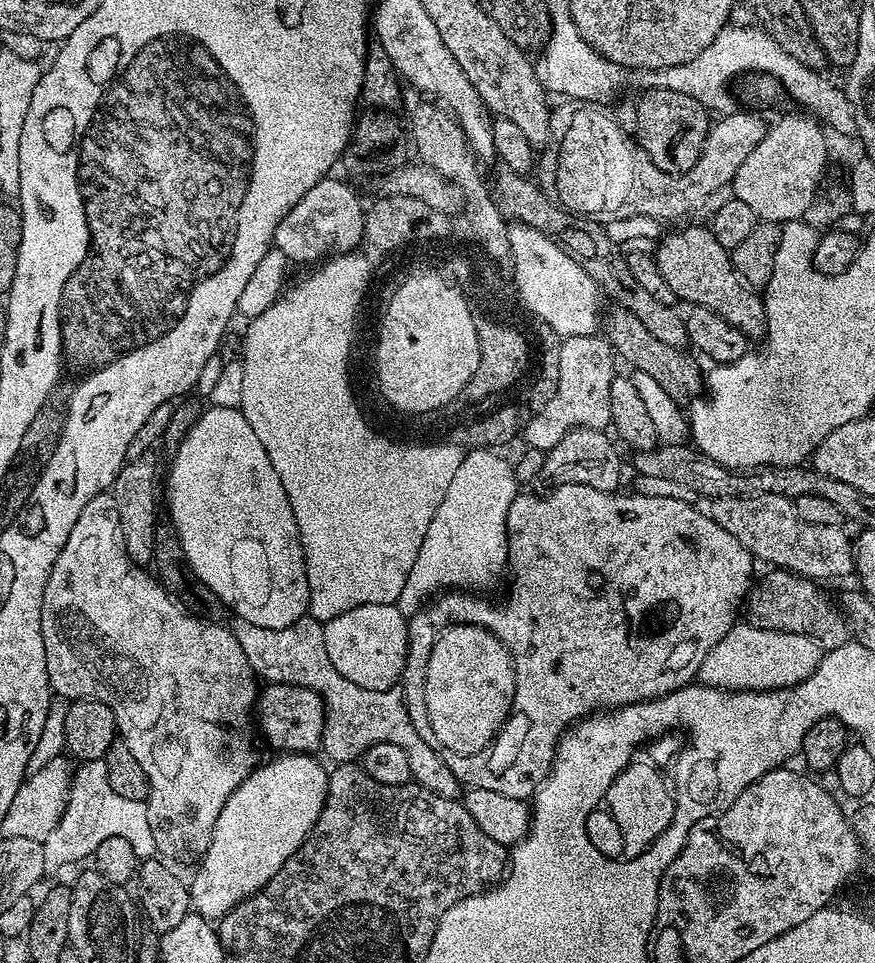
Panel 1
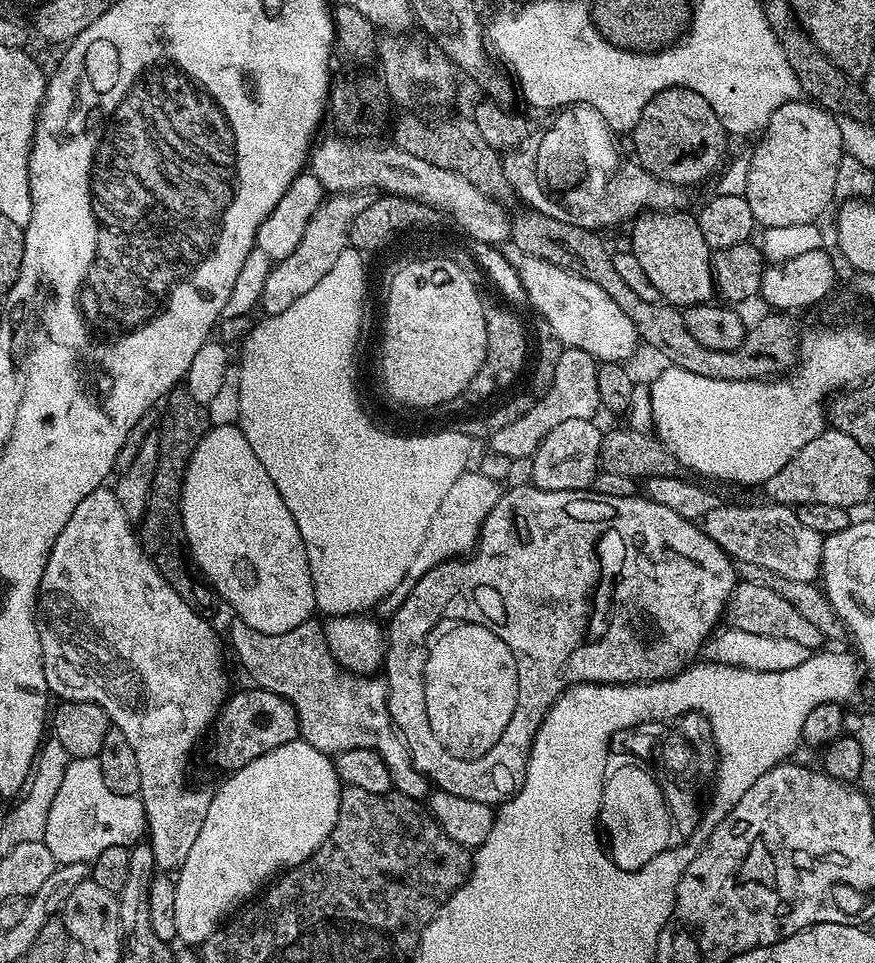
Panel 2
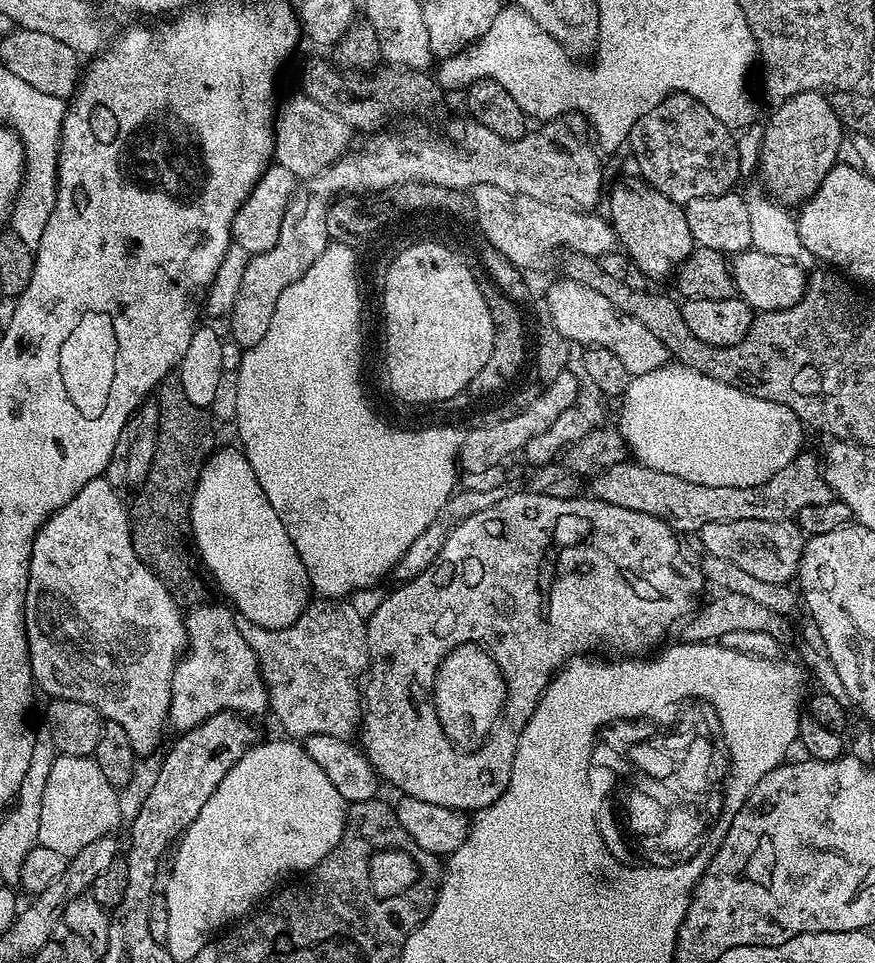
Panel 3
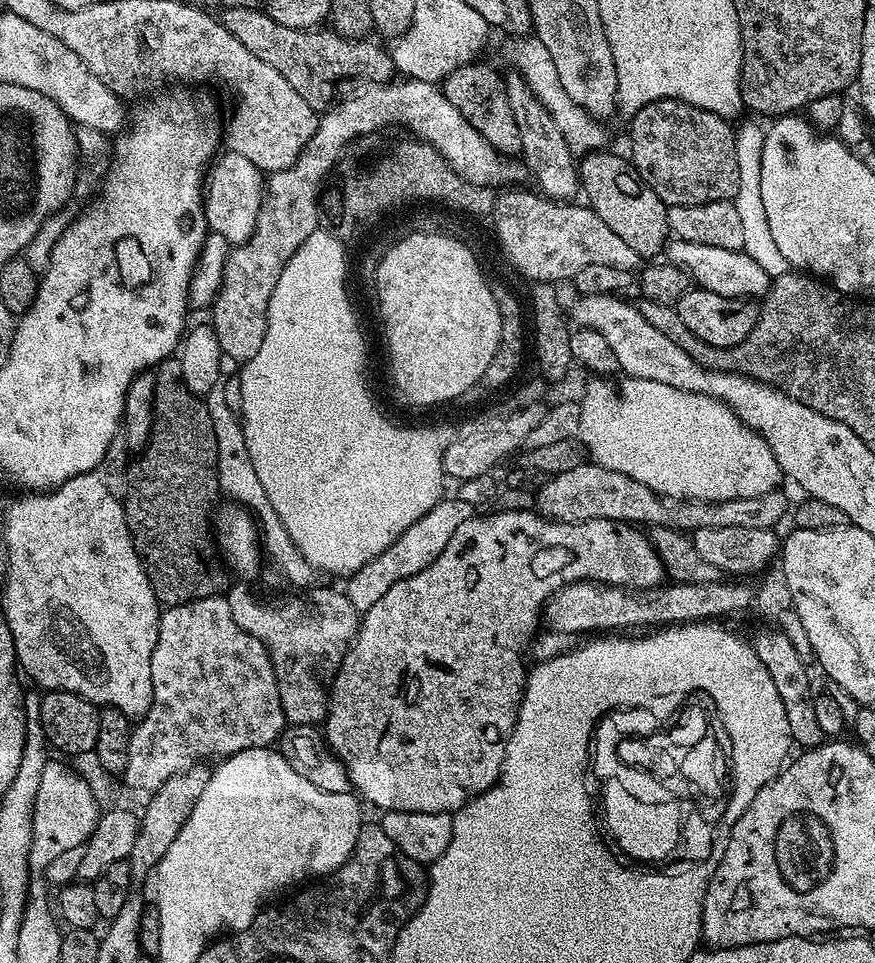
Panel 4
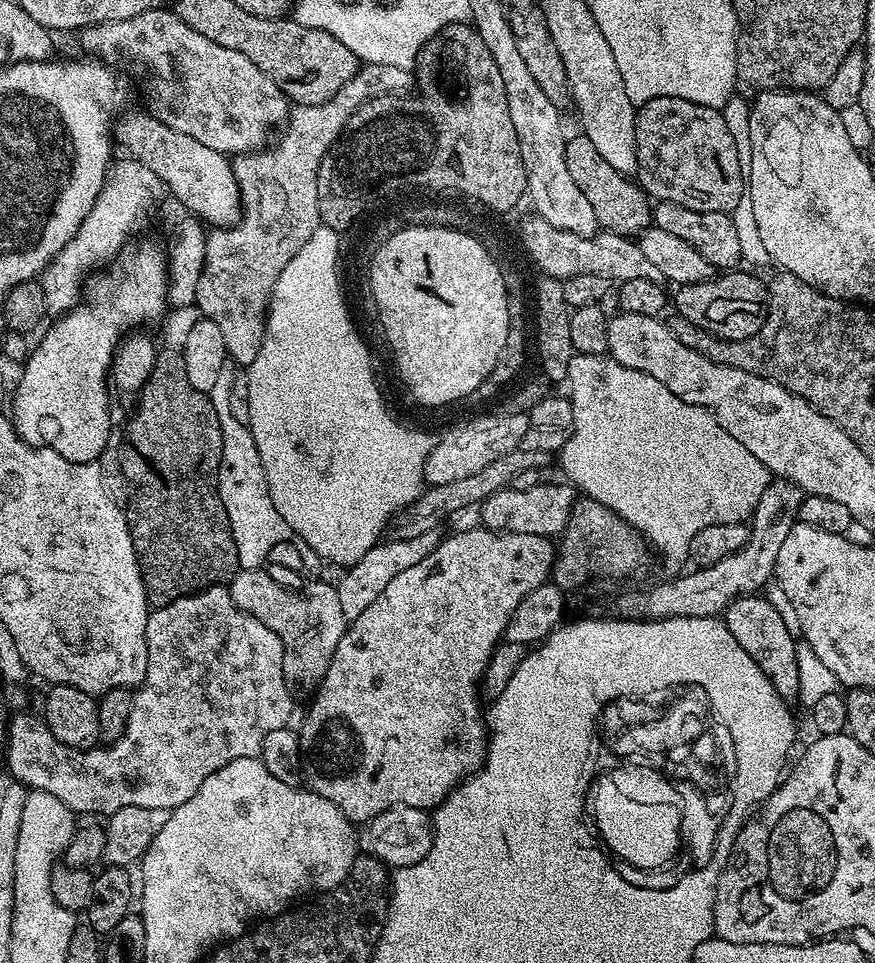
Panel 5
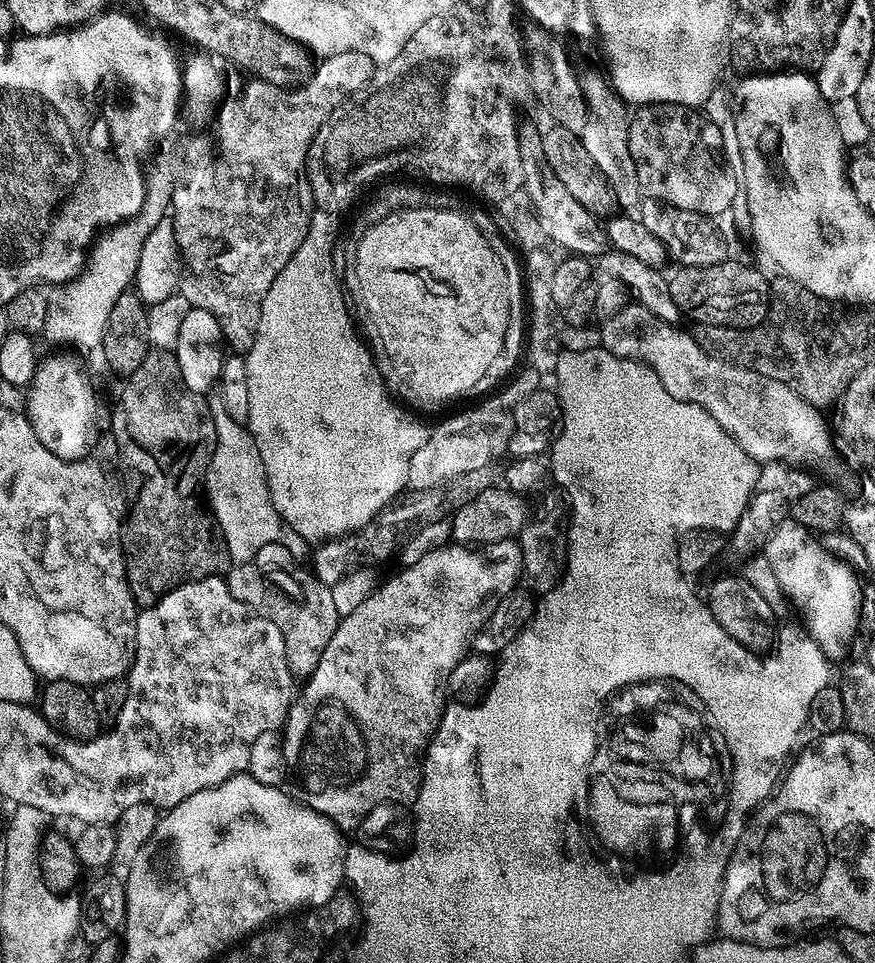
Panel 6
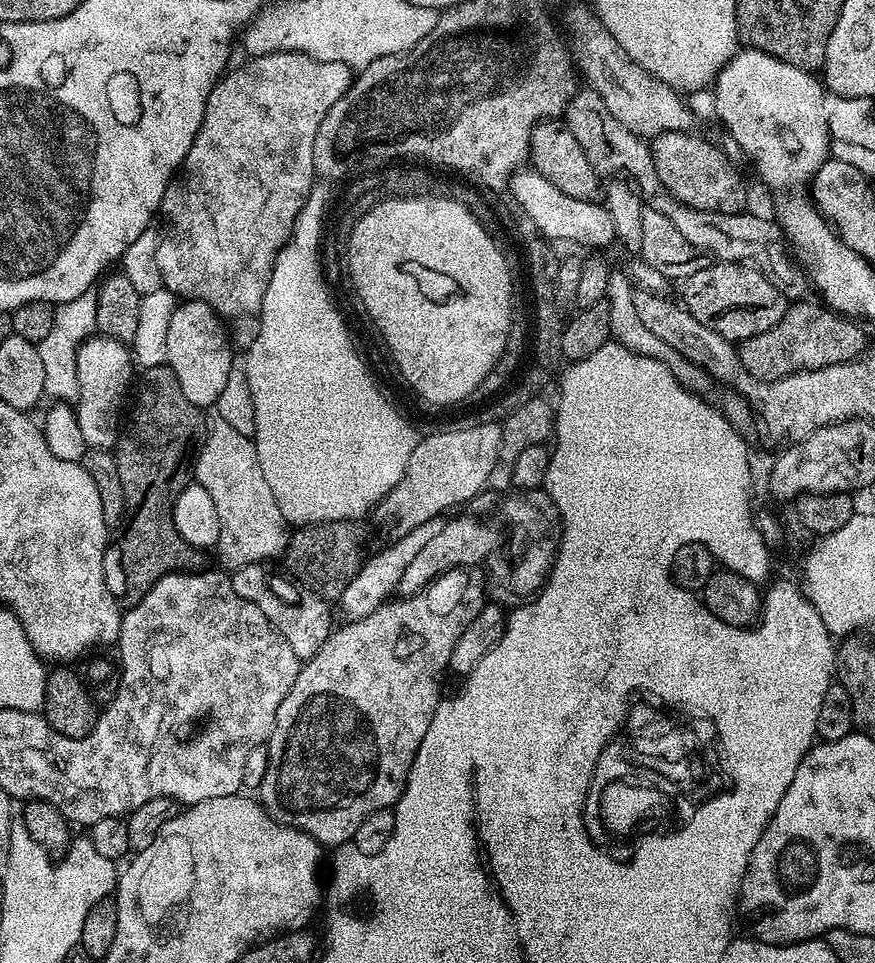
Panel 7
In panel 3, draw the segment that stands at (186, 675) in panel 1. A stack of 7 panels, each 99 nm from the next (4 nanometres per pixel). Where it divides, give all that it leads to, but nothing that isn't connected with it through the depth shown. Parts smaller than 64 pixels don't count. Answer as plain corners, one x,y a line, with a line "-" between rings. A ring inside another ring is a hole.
108,478
91,480
86,482
62,506
57,512
49,516
43,528
39,528
36,537
32,540
32,553
28,559
28,581
26,582
26,594
24,595
24,625
26,626
26,638
28,639
28,653
30,654
30,666
32,678
37,689
45,692
45,697
57,700
73,700
74,702
86,702
94,706
100,712
104,720
113,720
126,730
130,737
130,746
134,746
137,757
148,756
160,744
160,735
168,724
168,699
172,693
172,675
176,669
176,663
184,655
184,649
188,646
188,626
185,613
181,605
166,590
166,586
153,572
148,569
138,558
138,554
132,545
132,527
128,521
128,508
120,501
118,493
112,489

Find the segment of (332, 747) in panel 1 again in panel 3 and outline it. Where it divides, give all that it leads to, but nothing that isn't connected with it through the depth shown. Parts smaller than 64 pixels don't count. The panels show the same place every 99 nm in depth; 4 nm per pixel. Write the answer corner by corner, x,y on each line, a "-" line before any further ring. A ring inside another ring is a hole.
320,598
309,603
304,612
298,618
298,622
294,622
285,628
263,628
257,624
252,624
250,618
245,616
236,616
236,625
238,630
242,630
242,638
246,638
246,642
250,642
250,650
254,650
254,654
258,658
258,666
260,673
264,679
264,685
268,691
268,706
271,715
276,715
276,720
285,728
287,735
292,738
307,738
312,735
334,735
335,738
349,739
352,736
351,732
361,727
362,724
362,688
358,683
356,684
356,676
363,677
368,666
368,626
365,617
360,617
360,612
354,605
348,604
347,599
341,598
339,600
330,600
327,598

